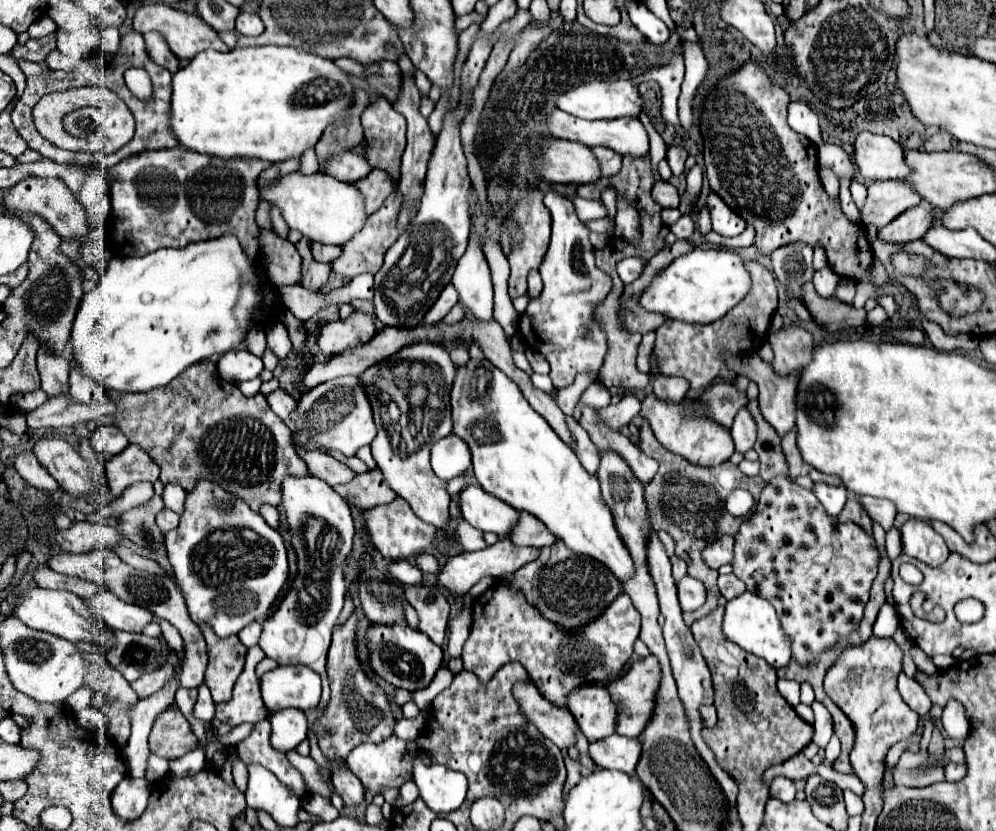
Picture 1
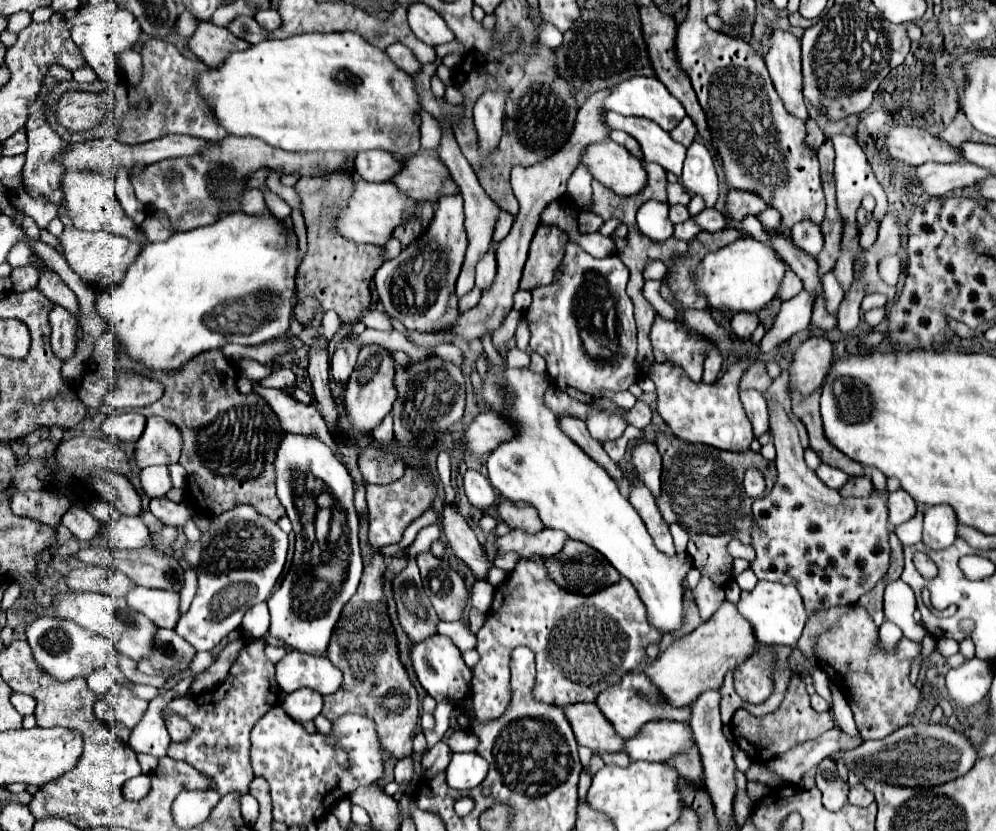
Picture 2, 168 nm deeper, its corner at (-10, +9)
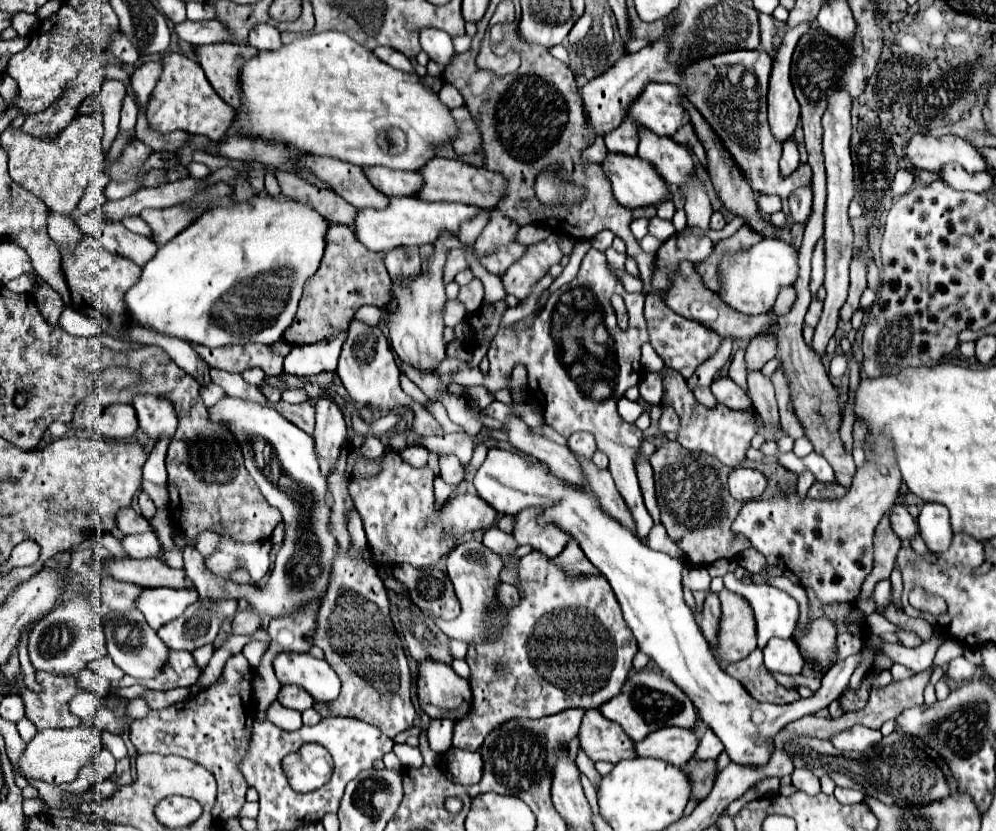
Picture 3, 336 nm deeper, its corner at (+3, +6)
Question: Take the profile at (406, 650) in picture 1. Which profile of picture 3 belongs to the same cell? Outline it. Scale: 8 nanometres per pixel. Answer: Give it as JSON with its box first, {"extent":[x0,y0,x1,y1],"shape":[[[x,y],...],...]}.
{"extent":[417,663,471,721],"shape":[[[421,663],[417,679],[419,705],[431,719],[459,721],[471,709],[469,681],[443,663]]]}

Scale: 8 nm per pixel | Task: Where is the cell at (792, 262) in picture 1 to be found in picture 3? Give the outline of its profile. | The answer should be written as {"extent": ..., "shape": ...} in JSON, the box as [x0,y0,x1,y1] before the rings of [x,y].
{"extent":[789,185,813,223],"shape":[[[811,185],[799,187],[789,195],[789,209],[791,209],[791,221],[793,223],[805,223],[811,215],[811,203],[813,203],[813,191]]]}

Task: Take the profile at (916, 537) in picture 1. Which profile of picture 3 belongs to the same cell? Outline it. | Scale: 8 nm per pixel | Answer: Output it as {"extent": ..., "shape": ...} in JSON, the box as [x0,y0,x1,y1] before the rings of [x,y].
{"extent":[917,503,953,553],"shape":[[[925,503],[917,521],[921,527],[921,537],[933,553],[943,553],[949,549],[953,531],[949,523],[949,511],[945,505]]]}

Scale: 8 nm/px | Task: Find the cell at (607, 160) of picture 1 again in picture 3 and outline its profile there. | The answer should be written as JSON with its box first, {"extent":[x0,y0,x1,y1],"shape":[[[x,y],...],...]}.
{"extent":[605,117,643,155],"shape":[[[627,117],[615,131],[609,131],[605,135],[605,145],[611,153],[621,155],[637,155],[639,145],[639,129],[643,125],[637,123],[633,117]]]}

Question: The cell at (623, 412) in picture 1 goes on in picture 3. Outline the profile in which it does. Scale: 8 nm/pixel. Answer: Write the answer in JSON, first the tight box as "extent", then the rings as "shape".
{"extent":[567,433,597,459],"shape":[[[573,433],[573,435],[567,439],[567,447],[569,447],[575,455],[581,455],[581,457],[587,457],[587,459],[591,459],[593,453],[597,451],[597,445],[595,445],[593,435],[587,435],[587,433]]]}

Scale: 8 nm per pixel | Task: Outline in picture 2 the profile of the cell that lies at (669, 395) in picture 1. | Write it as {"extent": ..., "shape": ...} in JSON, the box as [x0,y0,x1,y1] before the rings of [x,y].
{"extent":[650,316,708,382],"shape":[[[656,316],[650,332],[650,340],[654,350],[664,352],[666,362],[672,366],[680,366],[692,382],[702,380],[702,364],[704,364],[704,348],[708,340],[704,340],[698,332],[684,332],[680,324],[662,320]]]}

